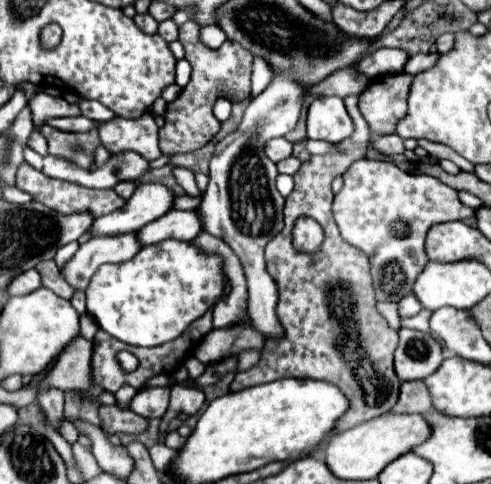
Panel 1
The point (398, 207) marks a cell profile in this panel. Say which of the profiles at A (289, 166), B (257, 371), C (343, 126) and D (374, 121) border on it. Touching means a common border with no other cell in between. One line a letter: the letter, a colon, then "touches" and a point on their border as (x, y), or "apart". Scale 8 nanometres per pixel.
A: apart
B: touches (354, 246)
C: apart
D: apart

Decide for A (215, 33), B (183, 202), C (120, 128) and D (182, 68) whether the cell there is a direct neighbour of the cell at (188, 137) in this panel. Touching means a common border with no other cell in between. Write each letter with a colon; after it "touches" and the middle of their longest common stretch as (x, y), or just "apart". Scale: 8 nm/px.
A: touches (206, 44)
B: apart
C: touches (158, 141)
D: touches (191, 71)

